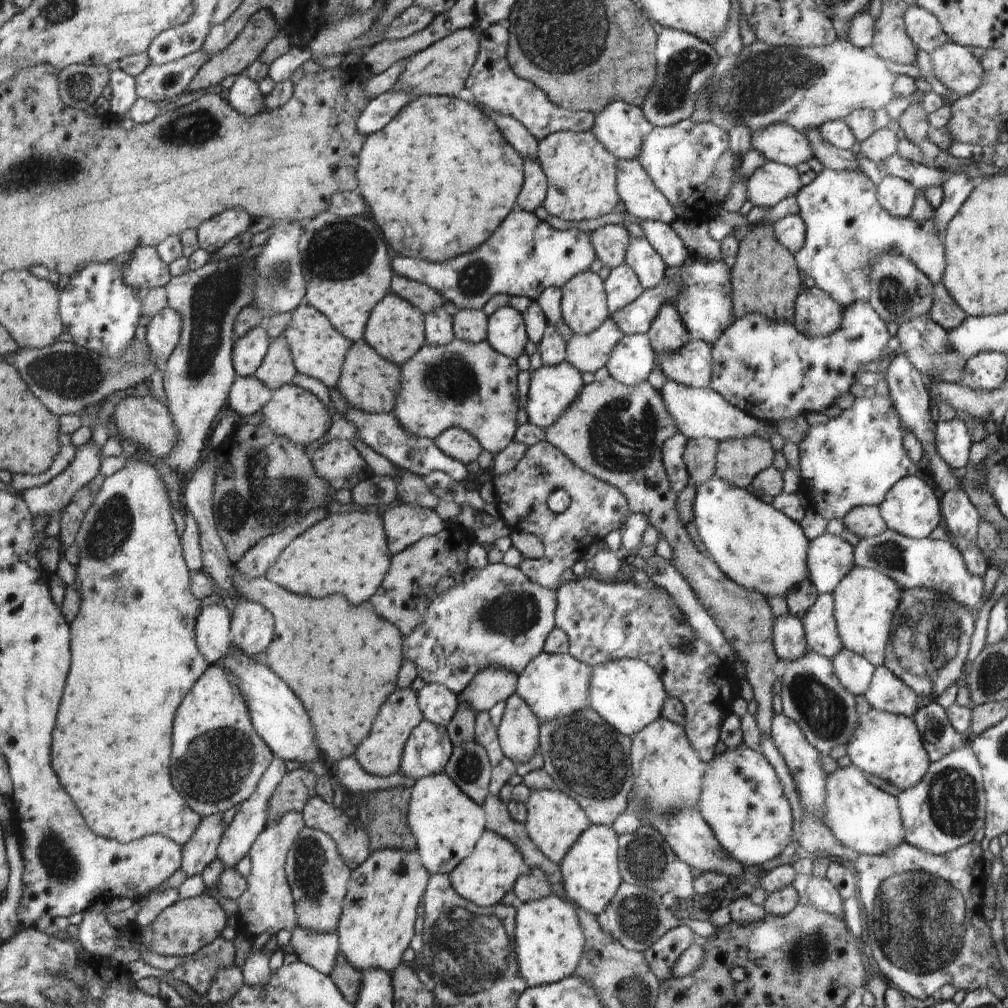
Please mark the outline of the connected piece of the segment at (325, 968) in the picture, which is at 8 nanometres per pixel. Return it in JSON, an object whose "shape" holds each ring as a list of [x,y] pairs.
{"shape":[[[298,926],[291,932],[289,944],[294,949],[298,961],[329,976],[339,951],[339,938],[336,932],[318,931],[308,935]]]}

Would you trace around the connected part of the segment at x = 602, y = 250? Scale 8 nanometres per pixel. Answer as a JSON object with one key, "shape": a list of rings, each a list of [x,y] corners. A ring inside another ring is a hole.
{"shape":[[[622,225],[601,226],[594,230],[591,236],[591,243],[600,262],[611,270],[626,262],[630,240],[629,232]]]}

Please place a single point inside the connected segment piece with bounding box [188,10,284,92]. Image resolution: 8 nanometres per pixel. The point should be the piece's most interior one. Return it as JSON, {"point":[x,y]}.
{"point":[261,29]}

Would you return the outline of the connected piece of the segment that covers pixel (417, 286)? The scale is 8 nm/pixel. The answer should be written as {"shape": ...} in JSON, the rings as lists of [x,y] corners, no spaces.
{"shape":[[[404,275],[392,279],[392,292],[421,309],[424,314],[434,312],[444,306],[445,298],[431,285],[413,281]]]}

